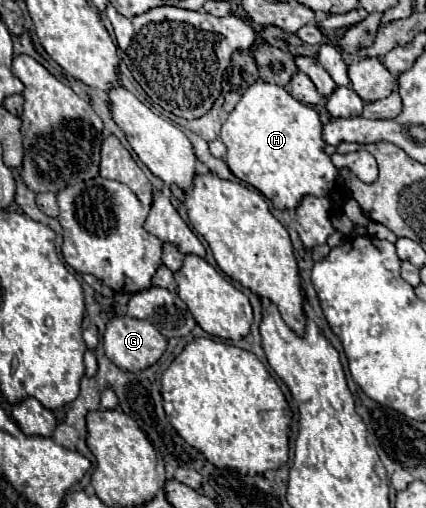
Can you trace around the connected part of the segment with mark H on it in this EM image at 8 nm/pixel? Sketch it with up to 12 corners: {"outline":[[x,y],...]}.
{"outline":[[255,81],[221,127],[225,161],[275,209],[339,171],[313,107]]}

